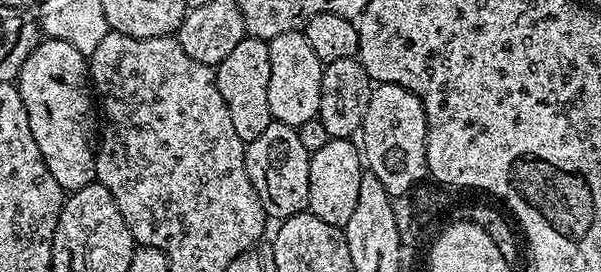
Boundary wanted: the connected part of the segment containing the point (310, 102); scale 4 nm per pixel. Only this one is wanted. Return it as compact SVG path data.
M301 31L280 33L280 37L268 40L268 109L271 120L297 128L304 121L317 119L320 109L320 77L324 66L316 57L312 45L308 45L308 37Z

